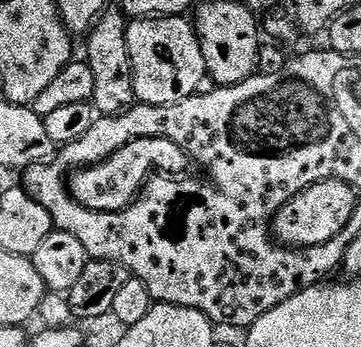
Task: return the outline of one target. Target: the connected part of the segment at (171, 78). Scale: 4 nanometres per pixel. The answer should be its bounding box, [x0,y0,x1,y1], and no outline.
[128,16,208,105]

